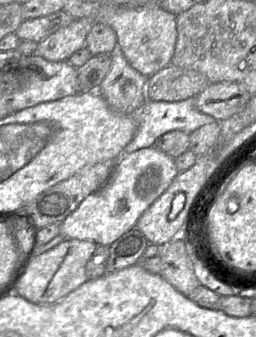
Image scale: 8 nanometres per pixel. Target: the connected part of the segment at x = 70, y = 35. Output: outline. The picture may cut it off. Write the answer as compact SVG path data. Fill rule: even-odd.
M75 19L39 42L35 55L52 62L67 61L73 53L85 47L92 24L86 20Z

